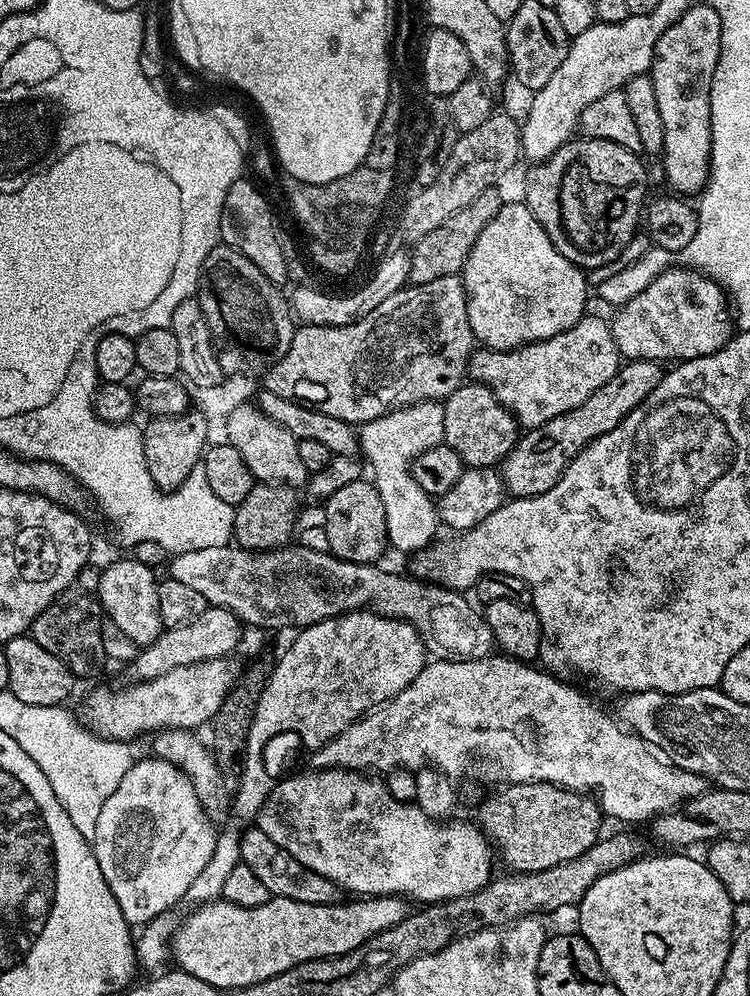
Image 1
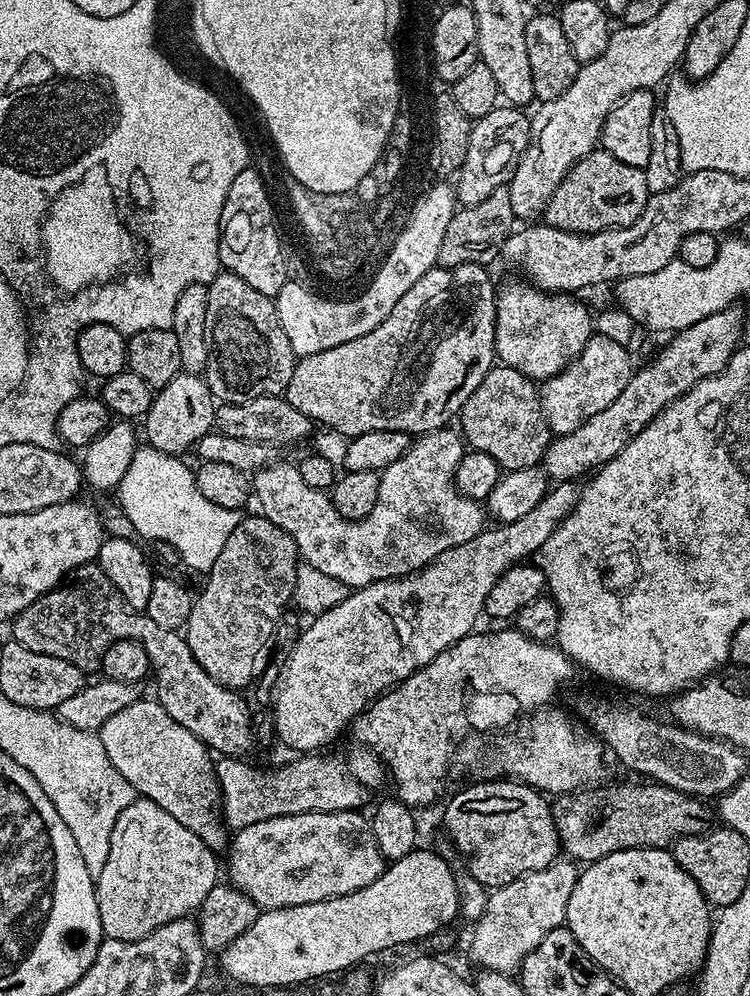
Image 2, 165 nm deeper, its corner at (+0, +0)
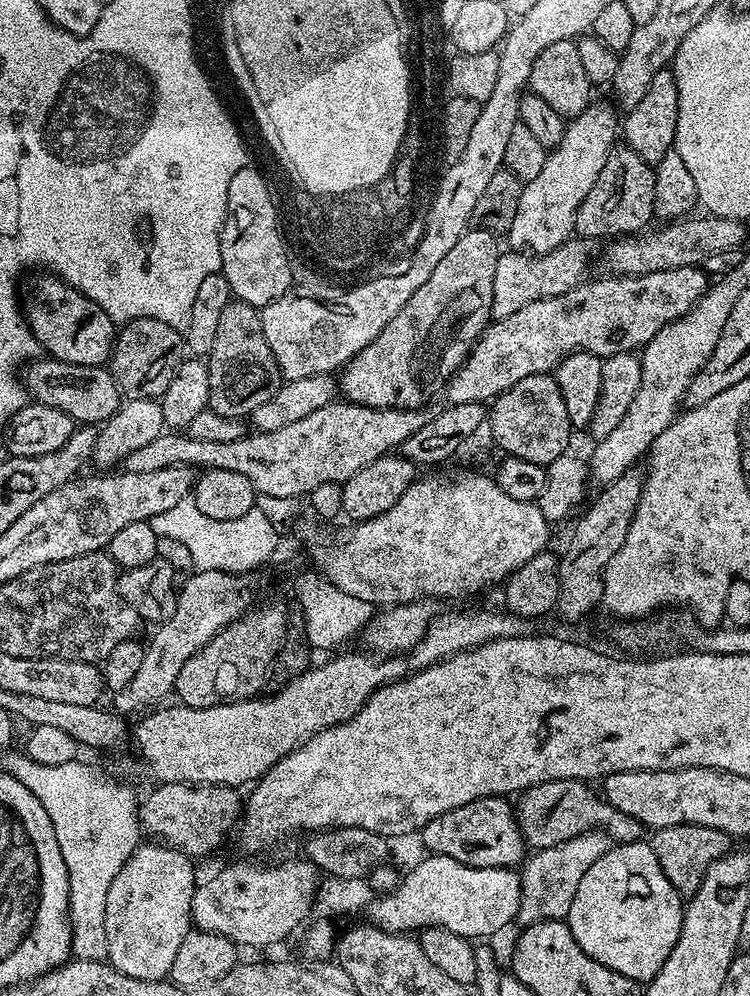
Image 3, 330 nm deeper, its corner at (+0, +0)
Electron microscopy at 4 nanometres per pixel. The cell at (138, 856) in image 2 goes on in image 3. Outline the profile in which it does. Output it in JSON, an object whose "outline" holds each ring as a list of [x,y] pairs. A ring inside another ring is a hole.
{"outline":[[[144,842],[137,848],[135,854],[126,862],[126,866],[122,866],[122,870],[118,872],[118,878],[114,878],[114,882],[110,884],[110,894],[106,894],[106,942],[108,943],[108,959],[107,963],[112,964],[122,974],[126,974],[130,978],[138,978],[139,980],[163,980],[171,973],[172,963],[174,962],[174,954],[178,954],[178,946],[182,946],[182,938],[186,938],[186,934],[193,927],[192,923],[192,899],[198,887],[198,879],[196,880],[196,868],[193,857],[180,852],[177,848],[170,848],[166,844],[159,842]]]}

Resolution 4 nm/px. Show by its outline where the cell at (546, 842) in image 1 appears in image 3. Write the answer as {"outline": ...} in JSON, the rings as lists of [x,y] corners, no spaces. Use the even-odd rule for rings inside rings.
{"outline":[[[483,796],[474,802],[466,802],[466,806],[458,806],[458,810],[446,810],[446,814],[438,814],[438,818],[431,820],[422,830],[427,851],[431,855],[454,858],[475,868],[516,868],[525,859],[526,845],[516,820],[516,809],[508,803],[502,796]]]}

